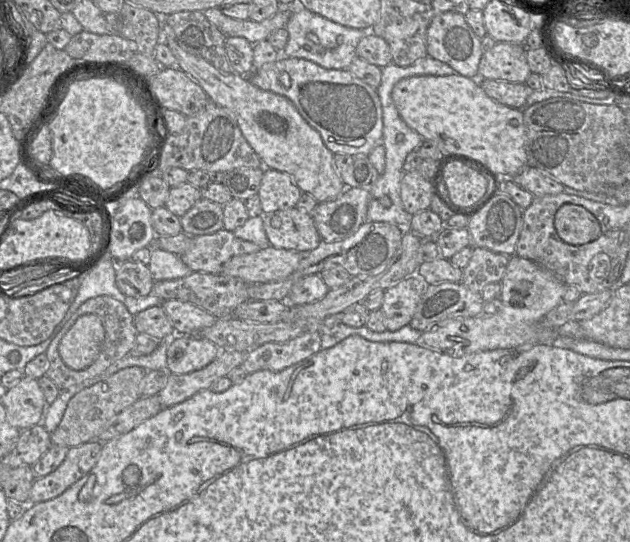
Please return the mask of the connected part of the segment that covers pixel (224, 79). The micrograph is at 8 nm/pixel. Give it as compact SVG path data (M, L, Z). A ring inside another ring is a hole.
M163 18L162 41L174 55L176 66L202 87L211 102L235 117L265 168L290 174L301 191L312 195L318 203L334 200L343 193L345 184L334 166L334 154L287 97L256 87L246 75L224 74L204 58L188 53L178 44L172 28Z

